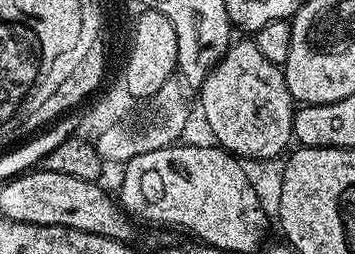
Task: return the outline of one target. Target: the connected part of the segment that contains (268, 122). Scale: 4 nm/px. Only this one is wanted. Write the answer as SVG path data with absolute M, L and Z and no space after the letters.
M235 39L230 49L220 58L218 65L206 75L200 89L202 116L206 119L211 134L218 139L215 140L217 147L225 148L231 156L239 157L246 162L274 160L282 151L285 153L291 147L296 104L286 85L285 71L279 65L268 62L268 58L264 58L264 54L260 54L260 50L254 45L253 39L242 39L246 40Z

